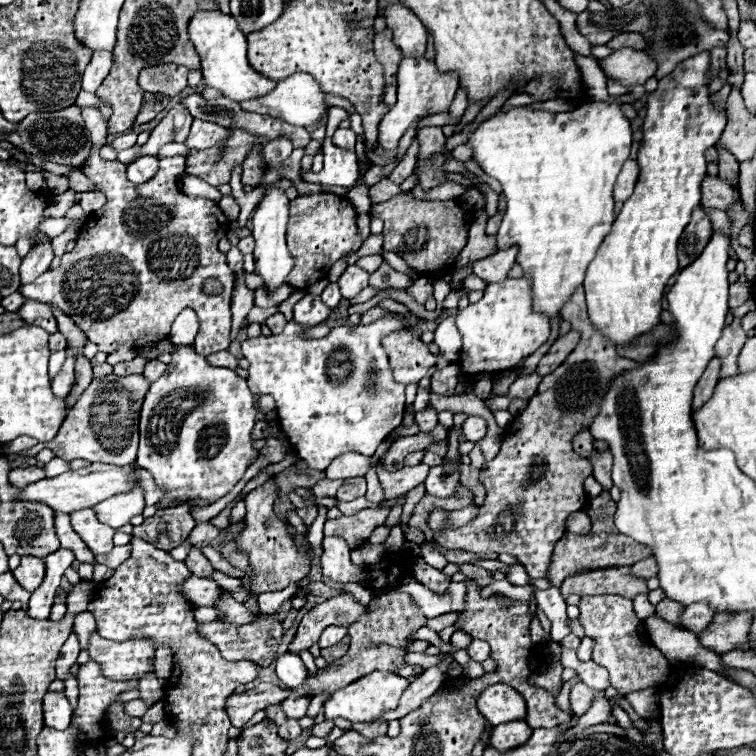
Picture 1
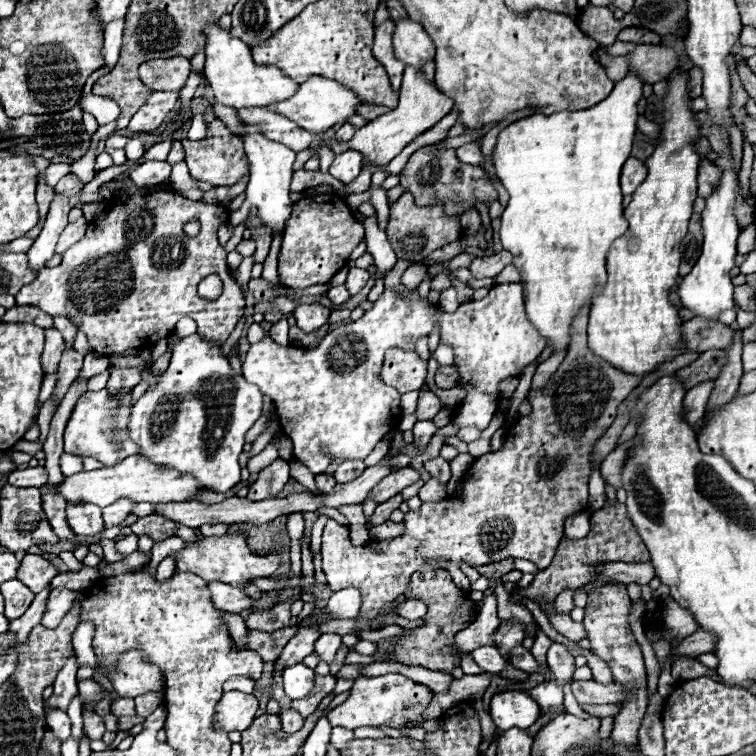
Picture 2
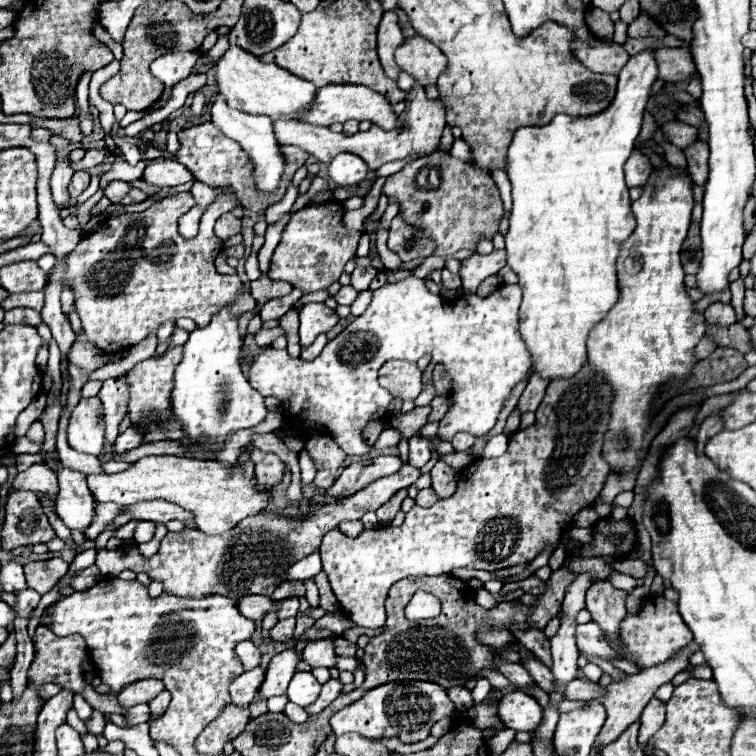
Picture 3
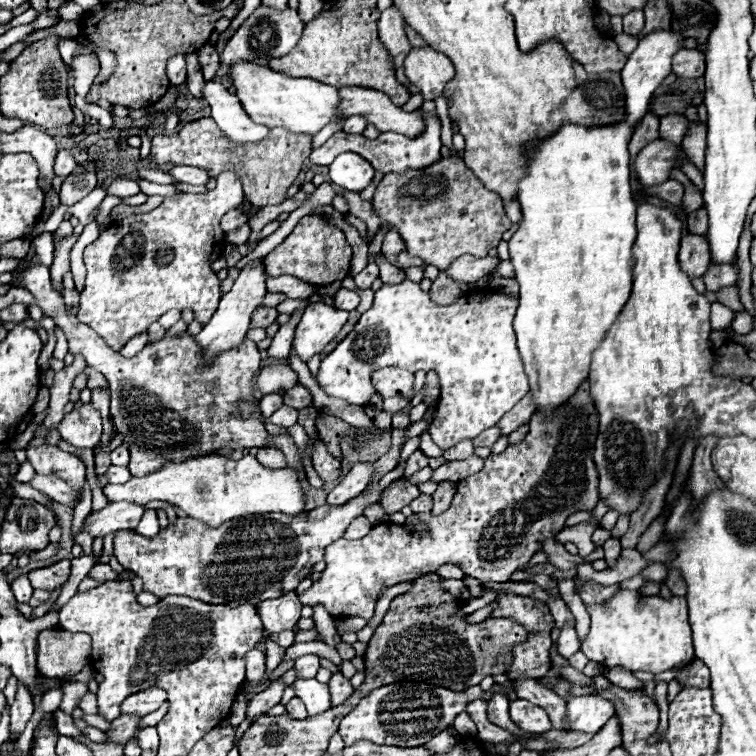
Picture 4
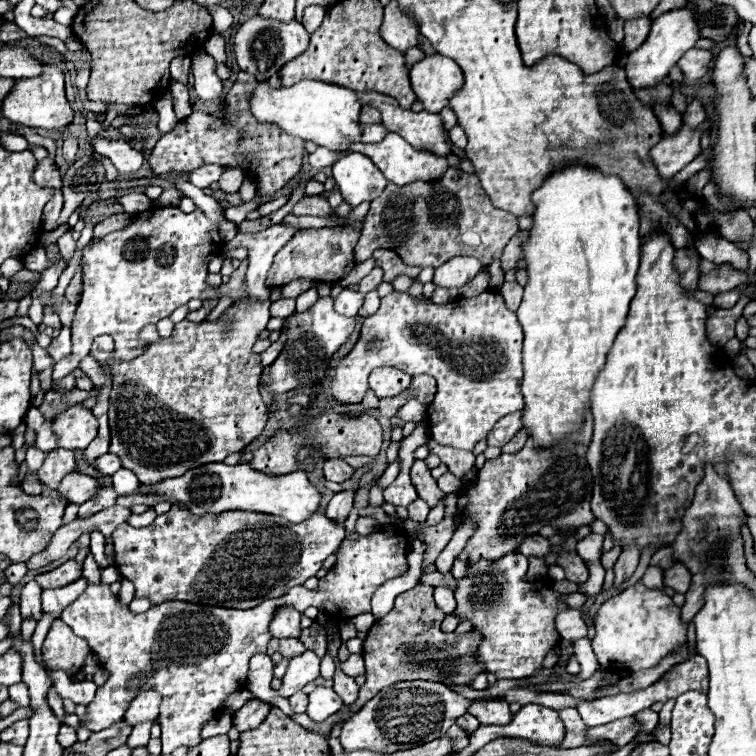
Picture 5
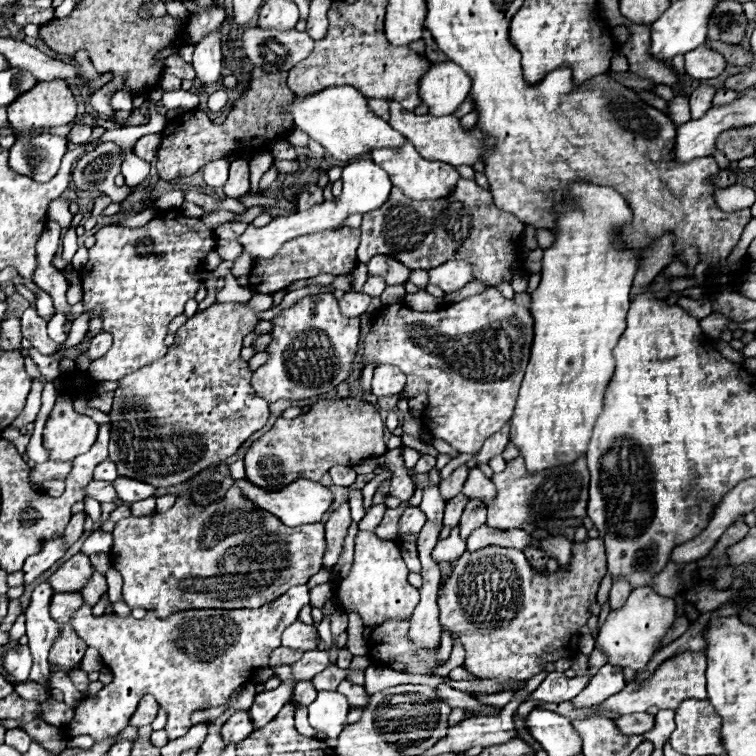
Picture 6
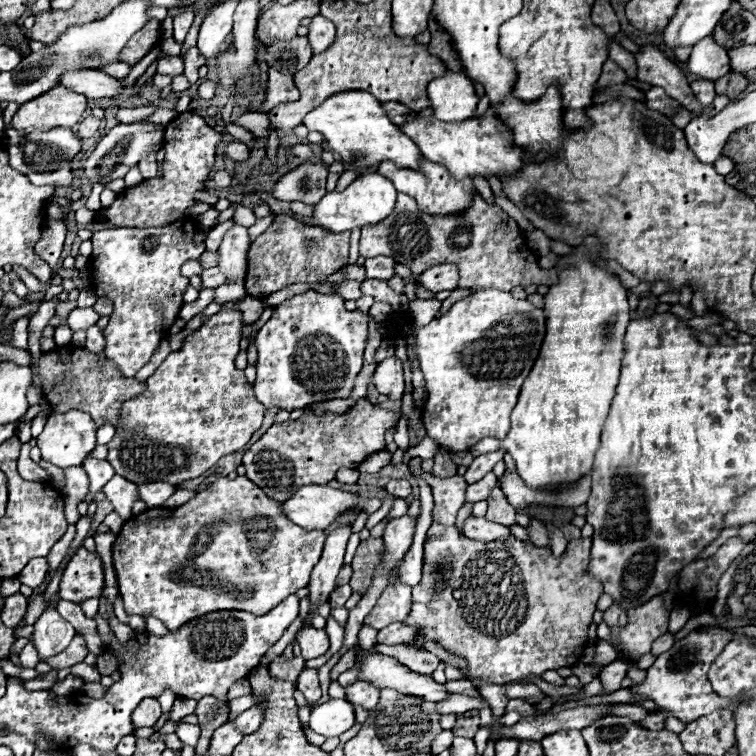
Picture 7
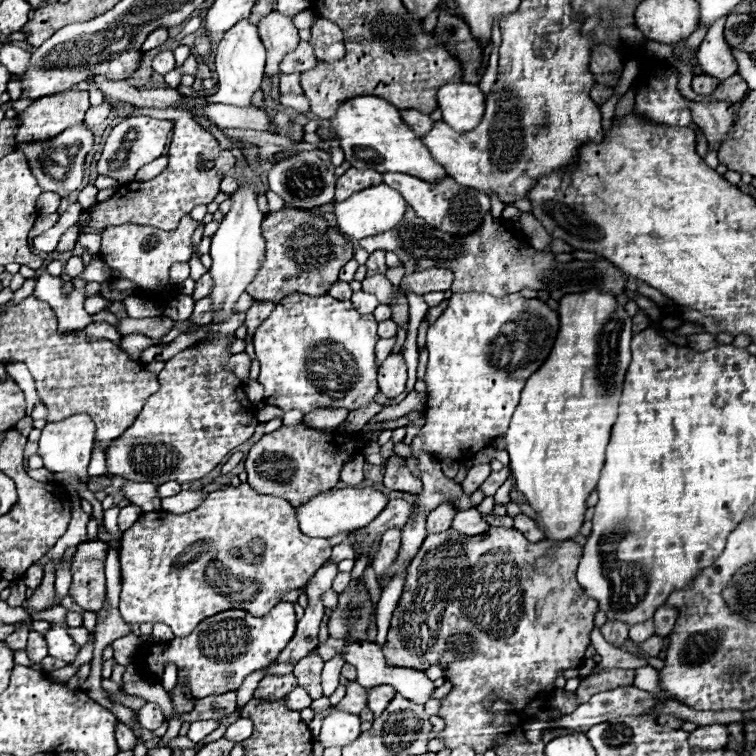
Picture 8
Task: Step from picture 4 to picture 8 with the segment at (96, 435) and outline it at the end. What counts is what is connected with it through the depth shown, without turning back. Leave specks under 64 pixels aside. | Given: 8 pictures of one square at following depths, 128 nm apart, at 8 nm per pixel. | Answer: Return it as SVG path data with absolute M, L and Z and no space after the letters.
M74 414L60 422L48 422L40 436L38 454L44 460L44 468L50 472L70 472L78 478L86 478L86 468L90 462L90 452L94 446L94 422L88 414Z

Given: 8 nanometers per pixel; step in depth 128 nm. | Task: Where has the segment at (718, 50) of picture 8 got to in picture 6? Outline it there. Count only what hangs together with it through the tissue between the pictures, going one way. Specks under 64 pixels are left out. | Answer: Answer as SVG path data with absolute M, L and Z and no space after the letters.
M698 46L696 50L686 54L686 74L696 80L716 78L724 72L724 68L726 68L724 56L706 46Z

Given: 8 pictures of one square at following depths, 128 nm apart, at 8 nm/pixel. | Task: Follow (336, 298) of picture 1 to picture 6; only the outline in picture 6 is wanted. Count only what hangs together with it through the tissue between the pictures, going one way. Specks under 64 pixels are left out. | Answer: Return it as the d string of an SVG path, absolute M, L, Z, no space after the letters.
M346 292L340 300L338 300L338 308L344 316L348 318L358 318L360 314L366 312L366 306L370 304L368 294L360 294L360 292Z

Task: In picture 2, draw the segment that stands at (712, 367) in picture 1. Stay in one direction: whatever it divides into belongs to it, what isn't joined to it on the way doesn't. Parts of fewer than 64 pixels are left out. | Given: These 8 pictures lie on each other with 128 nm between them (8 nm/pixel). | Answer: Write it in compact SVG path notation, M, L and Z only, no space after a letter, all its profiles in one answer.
M706 380L694 388L690 388L686 392L686 398L684 398L684 420L688 424L696 424L704 412L706 412L706 406L708 406L708 398L712 394L712 388L714 388L714 380Z

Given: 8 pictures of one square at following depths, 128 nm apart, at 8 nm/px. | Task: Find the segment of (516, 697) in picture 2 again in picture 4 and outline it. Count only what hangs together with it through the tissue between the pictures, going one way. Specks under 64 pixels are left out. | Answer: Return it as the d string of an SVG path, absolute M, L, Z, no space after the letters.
M524 699L510 701L509 714L511 720L526 732L548 732L552 728L548 714L544 708L534 706L532 702Z

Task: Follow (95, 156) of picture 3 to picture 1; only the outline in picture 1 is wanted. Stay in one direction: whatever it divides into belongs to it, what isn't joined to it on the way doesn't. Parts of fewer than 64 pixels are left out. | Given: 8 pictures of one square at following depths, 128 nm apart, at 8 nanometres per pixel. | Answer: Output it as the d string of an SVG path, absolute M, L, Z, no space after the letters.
M26 172L26 186L30 190L42 190L46 186L42 172Z

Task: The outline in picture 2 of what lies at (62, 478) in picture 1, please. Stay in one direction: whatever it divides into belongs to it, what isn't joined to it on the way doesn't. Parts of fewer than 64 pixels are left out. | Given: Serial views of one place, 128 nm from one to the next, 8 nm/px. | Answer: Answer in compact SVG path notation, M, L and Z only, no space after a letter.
M128 456L124 462L116 466L96 468L90 472L78 472L72 476L66 476L64 482L56 486L58 496L62 496L68 504L96 504L100 508L116 502L116 498L130 498L134 502L186 502L190 496L198 494L196 482L192 478L180 478L174 470L160 470L160 466L152 466L152 462L140 458L140 456Z

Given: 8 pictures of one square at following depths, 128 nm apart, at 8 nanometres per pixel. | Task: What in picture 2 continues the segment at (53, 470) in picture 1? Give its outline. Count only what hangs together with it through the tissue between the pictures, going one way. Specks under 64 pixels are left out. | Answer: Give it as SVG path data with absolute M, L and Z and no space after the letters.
M62 454L62 458L60 458L60 468L62 468L62 474L64 474L64 476L78 474L78 472L82 472L82 458L72 456L72 454Z

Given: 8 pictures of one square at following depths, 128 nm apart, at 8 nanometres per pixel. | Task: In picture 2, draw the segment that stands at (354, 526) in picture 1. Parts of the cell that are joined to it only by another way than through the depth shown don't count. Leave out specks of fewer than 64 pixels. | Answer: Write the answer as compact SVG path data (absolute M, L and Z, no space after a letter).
M398 494L396 498L390 498L388 502L378 504L378 506L376 506L376 510L374 510L374 514L370 516L370 526L378 526L378 524L386 522L386 520L390 518L390 514L400 506L400 502L402 502L402 496Z

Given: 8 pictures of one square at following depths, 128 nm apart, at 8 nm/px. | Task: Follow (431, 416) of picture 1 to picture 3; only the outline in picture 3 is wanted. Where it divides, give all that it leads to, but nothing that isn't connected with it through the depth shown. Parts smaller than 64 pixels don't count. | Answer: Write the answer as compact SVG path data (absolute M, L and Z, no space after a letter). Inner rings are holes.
M389 428L385 430L385 434L380 434L375 448L385 448L385 447L393 447L393 445L397 445L400 440L400 432L395 428ZM420 434L410 436L410 458L408 464L422 468L428 460L430 460L430 446L428 446L428 438L422 438Z

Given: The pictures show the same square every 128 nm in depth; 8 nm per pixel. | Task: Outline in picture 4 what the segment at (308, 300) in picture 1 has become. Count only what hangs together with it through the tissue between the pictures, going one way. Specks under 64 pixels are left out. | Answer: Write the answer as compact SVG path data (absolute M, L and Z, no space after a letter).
M322 302L308 304L308 308L302 314L302 320L296 326L294 336L296 354L306 362L314 354L322 352L322 348L340 332L346 320L348 320L346 310L336 310Z

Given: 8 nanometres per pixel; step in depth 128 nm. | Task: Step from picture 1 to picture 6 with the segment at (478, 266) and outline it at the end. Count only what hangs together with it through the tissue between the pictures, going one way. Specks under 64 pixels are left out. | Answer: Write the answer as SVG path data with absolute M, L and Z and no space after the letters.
M448 260L430 270L430 284L440 286L446 294L460 290L472 280L472 266L466 260Z

